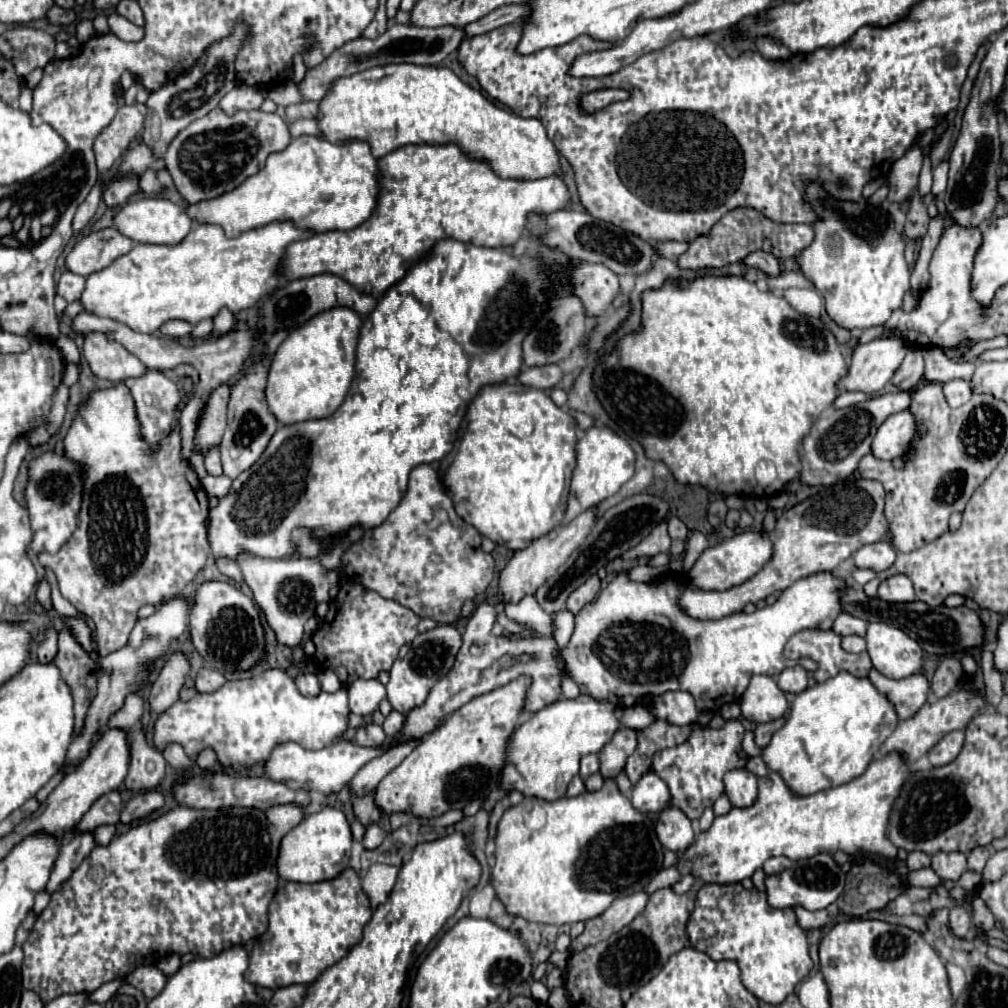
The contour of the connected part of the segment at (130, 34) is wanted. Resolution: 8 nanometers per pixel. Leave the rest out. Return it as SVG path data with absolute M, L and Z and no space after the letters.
M111 14L111 16L109 16L109 26L111 26L111 32L113 32L117 38L125 40L125 42L139 42L139 40L143 38L143 28L127 22L127 20L125 20L123 16L119 16L119 14Z

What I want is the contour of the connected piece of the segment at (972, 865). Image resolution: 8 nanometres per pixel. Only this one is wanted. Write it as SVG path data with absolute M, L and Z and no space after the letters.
M985 846L975 848L975 850L967 856L967 868L969 868L969 870L975 870L975 872L981 872L981 870L985 868L989 856L991 856L991 850L989 850L989 848L985 848Z

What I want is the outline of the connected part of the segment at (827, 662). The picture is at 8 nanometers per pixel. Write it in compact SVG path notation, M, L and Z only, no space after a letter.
M801 630L785 646L785 654L791 660L811 658L819 664L813 672L817 682L825 682L839 672L851 672L857 678L867 678L871 670L869 654L849 654L841 648L841 636L833 630Z

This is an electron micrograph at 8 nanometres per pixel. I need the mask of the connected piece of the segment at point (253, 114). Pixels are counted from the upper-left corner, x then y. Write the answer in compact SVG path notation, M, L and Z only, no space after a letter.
M215 108L207 116L181 130L169 144L163 158L177 192L189 204L199 204L219 198L241 186L249 176L263 170L271 152L281 152L289 142L289 128L277 114L251 110L225 116L219 108Z

